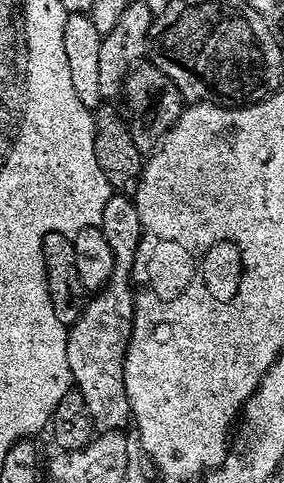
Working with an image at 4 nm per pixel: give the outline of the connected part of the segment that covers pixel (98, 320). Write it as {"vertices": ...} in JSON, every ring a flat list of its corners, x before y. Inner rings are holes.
{"vertices":[[114,266,111,277,105,286,96,292,81,309,81,315,68,328,67,365,71,383,83,397,87,405,87,413,91,417,94,428,98,432,121,431,124,423,130,422,129,402,127,401,127,385,123,381,123,365,127,345,133,328,133,288,131,286,131,271,128,266]]}

